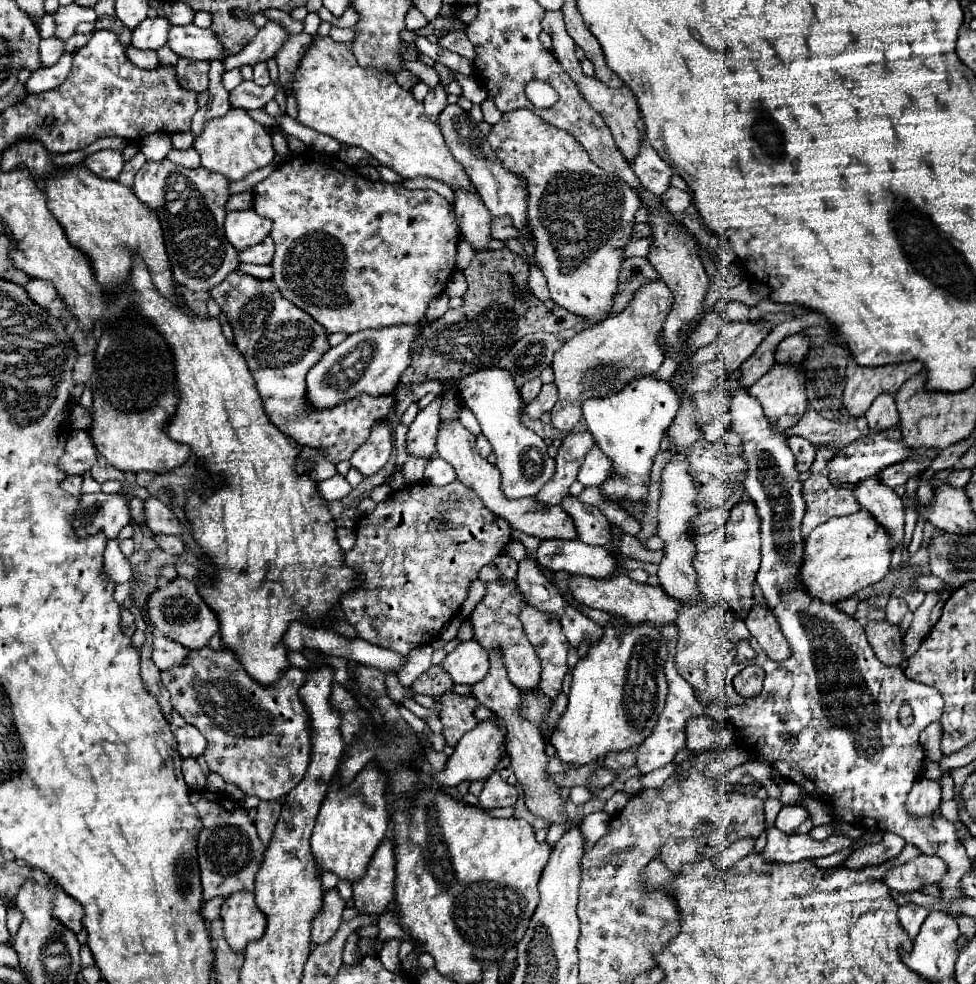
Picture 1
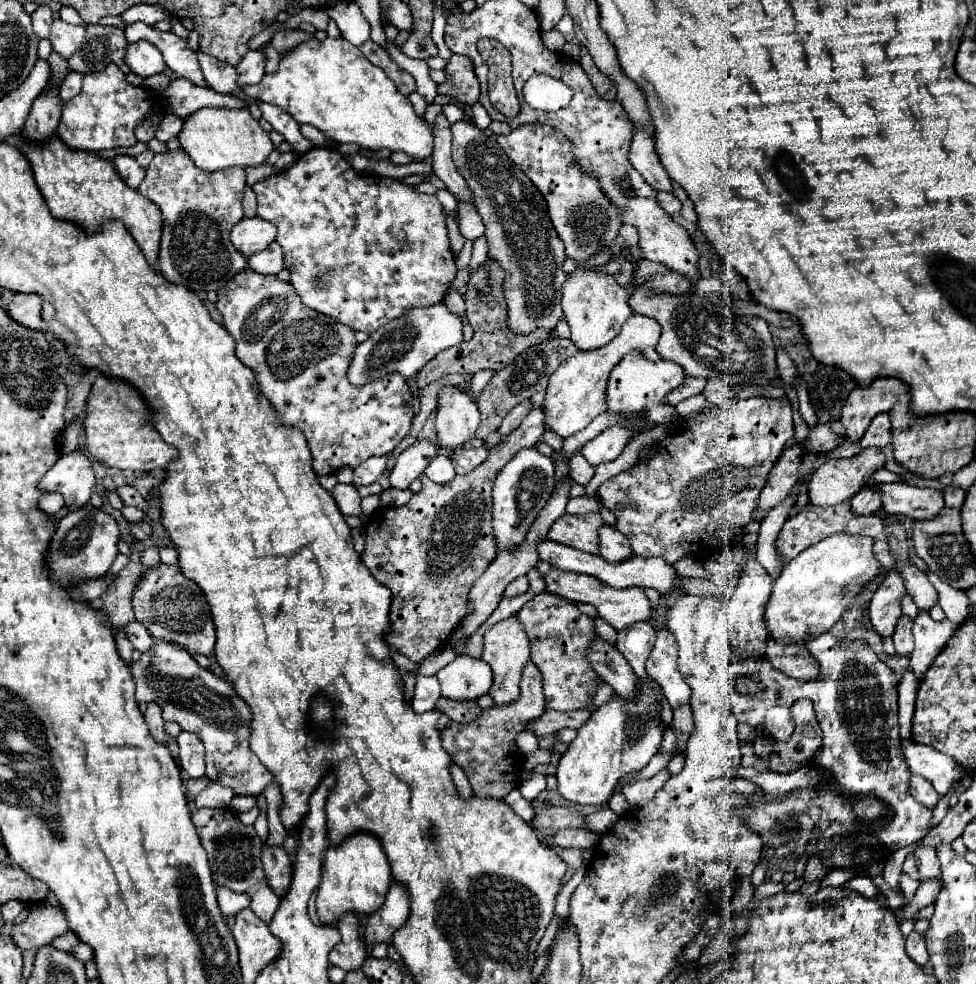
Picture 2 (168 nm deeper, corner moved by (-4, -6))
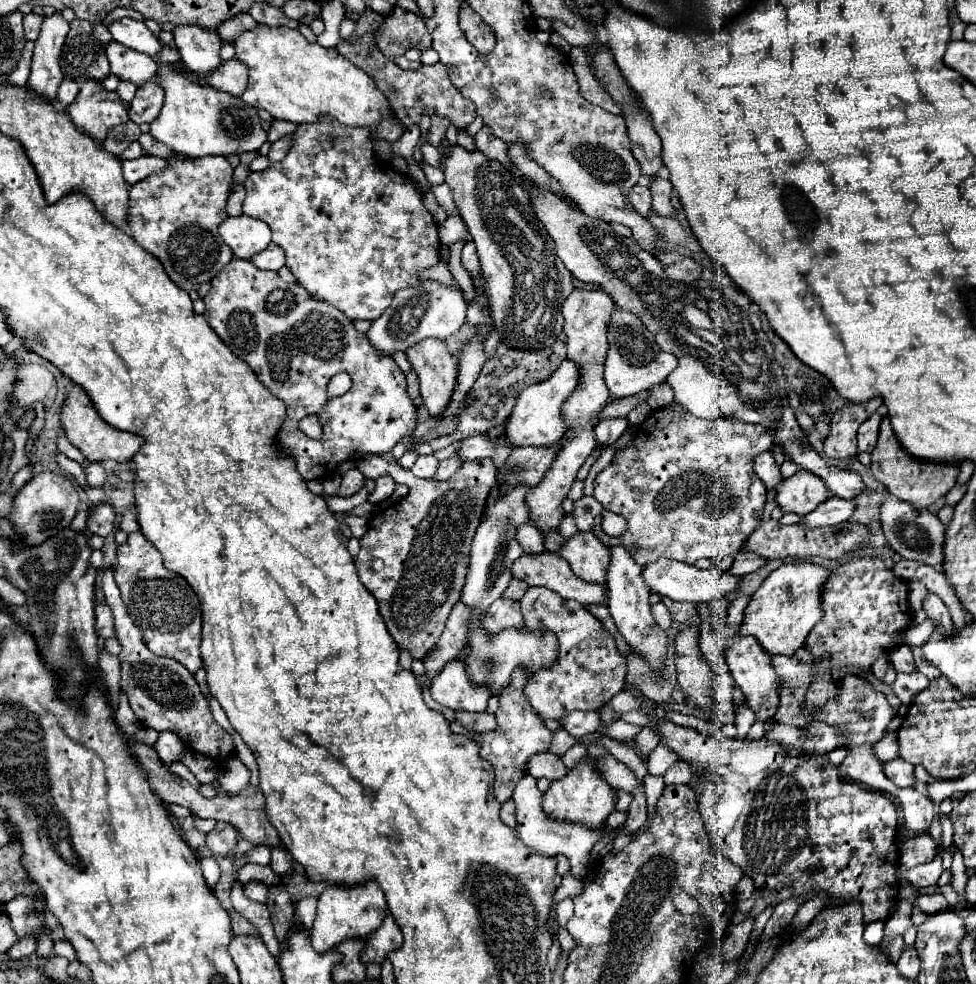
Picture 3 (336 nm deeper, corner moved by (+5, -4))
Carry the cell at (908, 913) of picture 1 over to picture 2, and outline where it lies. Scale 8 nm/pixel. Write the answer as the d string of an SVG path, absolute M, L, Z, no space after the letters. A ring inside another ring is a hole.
M912 930L910 936L906 936L906 952L910 952L910 958L920 964L922 968L928 966L928 950L926 950L926 938L924 934Z

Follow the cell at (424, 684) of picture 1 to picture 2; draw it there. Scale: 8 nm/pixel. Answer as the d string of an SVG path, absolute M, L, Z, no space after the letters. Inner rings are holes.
M444 696L438 698L436 708L442 710L454 722L470 722L470 720L476 720L478 714L480 714L480 706L476 702L470 702L470 700L464 700L464 702L446 700Z

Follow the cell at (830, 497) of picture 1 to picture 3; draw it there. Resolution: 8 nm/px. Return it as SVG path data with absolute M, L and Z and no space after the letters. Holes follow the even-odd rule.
M767 520L763 522L743 544L745 550L759 554L761 558L767 560L783 560L783 558L809 558L809 556L823 556L829 560L839 560L845 552L851 552L853 548L857 548L857 540L865 540L869 538L869 528L861 526L861 524L839 524L839 526L831 526L831 528L815 528L815 530L807 530L803 524L793 524L793 526L781 526L777 520Z

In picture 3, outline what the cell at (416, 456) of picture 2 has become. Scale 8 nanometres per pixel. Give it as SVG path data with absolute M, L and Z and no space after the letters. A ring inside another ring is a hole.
M381 476L375 482L377 482L375 490L367 498L367 502L371 502L371 504L377 504L381 500L387 500L393 494L393 488L395 488L395 480L391 476Z

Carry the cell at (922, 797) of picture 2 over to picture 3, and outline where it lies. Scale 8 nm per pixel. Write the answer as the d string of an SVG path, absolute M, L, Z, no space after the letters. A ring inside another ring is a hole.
M895 758L893 762L885 762L883 770L885 770L885 776L891 782L895 782L899 788L913 788L913 782L915 782L913 764L909 764L901 758Z

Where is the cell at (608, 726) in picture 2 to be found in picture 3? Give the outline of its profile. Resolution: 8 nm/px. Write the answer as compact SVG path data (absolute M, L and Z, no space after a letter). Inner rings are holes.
M587 756L583 762L579 762L569 774L561 780L551 782L549 792L543 796L543 808L545 814L557 822L573 822L583 824L591 830L605 830L607 816L615 810L615 790L597 774L595 762Z

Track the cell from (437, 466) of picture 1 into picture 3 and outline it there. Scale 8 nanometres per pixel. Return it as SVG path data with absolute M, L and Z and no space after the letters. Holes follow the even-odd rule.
M419 456L417 462L413 464L411 472L417 476L417 478L431 478L437 470L437 458L435 456Z

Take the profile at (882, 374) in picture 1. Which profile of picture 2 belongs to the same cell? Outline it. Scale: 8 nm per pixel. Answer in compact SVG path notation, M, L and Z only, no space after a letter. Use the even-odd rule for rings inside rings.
M876 378L868 386L856 386L854 392L850 392L840 416L848 440L860 440L872 418L880 412L888 412L908 392L910 388L896 378Z

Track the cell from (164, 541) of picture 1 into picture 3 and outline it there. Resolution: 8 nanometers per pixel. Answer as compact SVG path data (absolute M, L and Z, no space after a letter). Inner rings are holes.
M105 502L91 506L89 508L89 518L87 518L87 532L97 534L97 536L109 536L117 528L117 516L113 508Z

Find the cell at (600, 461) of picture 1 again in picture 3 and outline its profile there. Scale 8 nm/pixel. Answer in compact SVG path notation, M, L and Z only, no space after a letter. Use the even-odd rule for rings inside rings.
M609 418L599 420L595 426L595 436L599 444L613 444L625 430L627 430L627 418Z

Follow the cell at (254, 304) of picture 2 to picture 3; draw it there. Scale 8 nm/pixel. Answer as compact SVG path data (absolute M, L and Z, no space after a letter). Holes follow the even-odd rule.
M233 258L233 260L213 278L211 290L209 290L209 294L207 294L203 300L205 300L205 312L203 312L203 316L205 316L205 320L209 322L209 326L217 332L217 336L231 348L231 352L233 352L237 358L245 360L245 362L251 366L251 370L257 374L257 378L261 380L261 384L267 386L267 390L269 390L273 396L277 396L279 400L285 402L285 406L287 406L287 420L283 422L281 430L277 432L277 444L281 446L281 450L283 450L285 454L289 454L289 456L295 460L297 470L299 470L299 474L303 476L303 480L319 480L319 482L329 480L329 478L337 472L337 466L339 466L341 462L347 462L347 460L349 460L349 462L359 462L365 454L385 454L385 452L391 452L393 446L395 446L401 438L413 434L415 424L417 424L417 408L415 408L415 404L413 404L413 402L409 400L409 396L407 396L407 390L405 390L405 386L407 386L407 384L405 384L405 374L399 370L399 366L395 364L395 360L393 360L391 356L377 354L377 350L373 350L371 342L367 342L369 338L365 338L365 334L353 330L355 326L353 326L353 322L351 322L349 318L345 318L345 314L341 314L337 308L329 306L327 302L315 300L315 298L313 298L303 286L299 286L297 282L295 282L295 284L283 282L283 280L279 278L277 272L257 270L257 268L253 266L251 260ZM339 372L347 372L347 374L351 376L351 380L353 380L353 386L351 386L351 390L349 390L347 394L337 396L337 398L329 398L329 396L327 396L327 384L329 384L329 380L333 378L333 374L339 374ZM305 416L317 416L317 420L319 420L319 424L321 424L321 428L323 428L321 440L309 438L307 434L303 434L303 432L299 430L297 424L299 424L299 420L305 418Z

